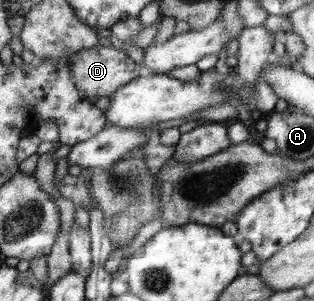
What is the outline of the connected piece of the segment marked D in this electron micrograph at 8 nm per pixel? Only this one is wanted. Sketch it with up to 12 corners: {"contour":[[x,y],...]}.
{"contour":[[97,44],[69,57],[92,104],[148,73],[122,49]]}

